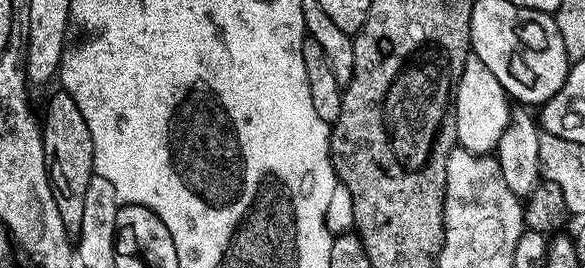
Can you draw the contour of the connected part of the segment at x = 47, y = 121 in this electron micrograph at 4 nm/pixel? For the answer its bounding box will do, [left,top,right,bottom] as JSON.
[40,90,94,230]

